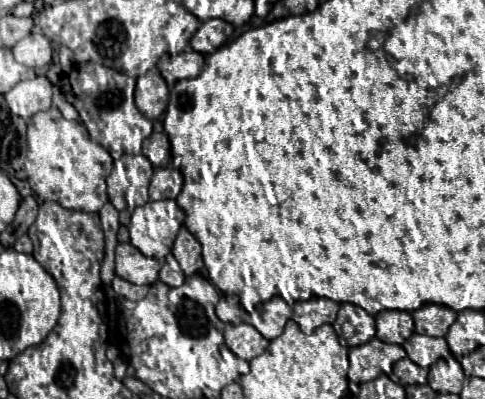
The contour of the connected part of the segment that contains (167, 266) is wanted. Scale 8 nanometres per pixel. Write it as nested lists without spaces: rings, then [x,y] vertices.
[[[171,254],[165,258],[165,264],[163,264],[161,272],[159,272],[159,280],[163,280],[167,286],[181,286],[183,280],[185,280],[183,270],[179,268],[177,260]]]

